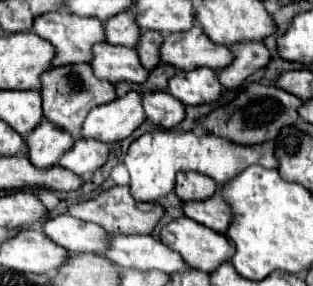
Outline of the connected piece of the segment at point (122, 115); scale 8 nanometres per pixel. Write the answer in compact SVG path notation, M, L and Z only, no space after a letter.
M128 92L110 104L92 108L82 124L80 138L94 138L106 144L114 144L128 138L144 120L140 94Z

